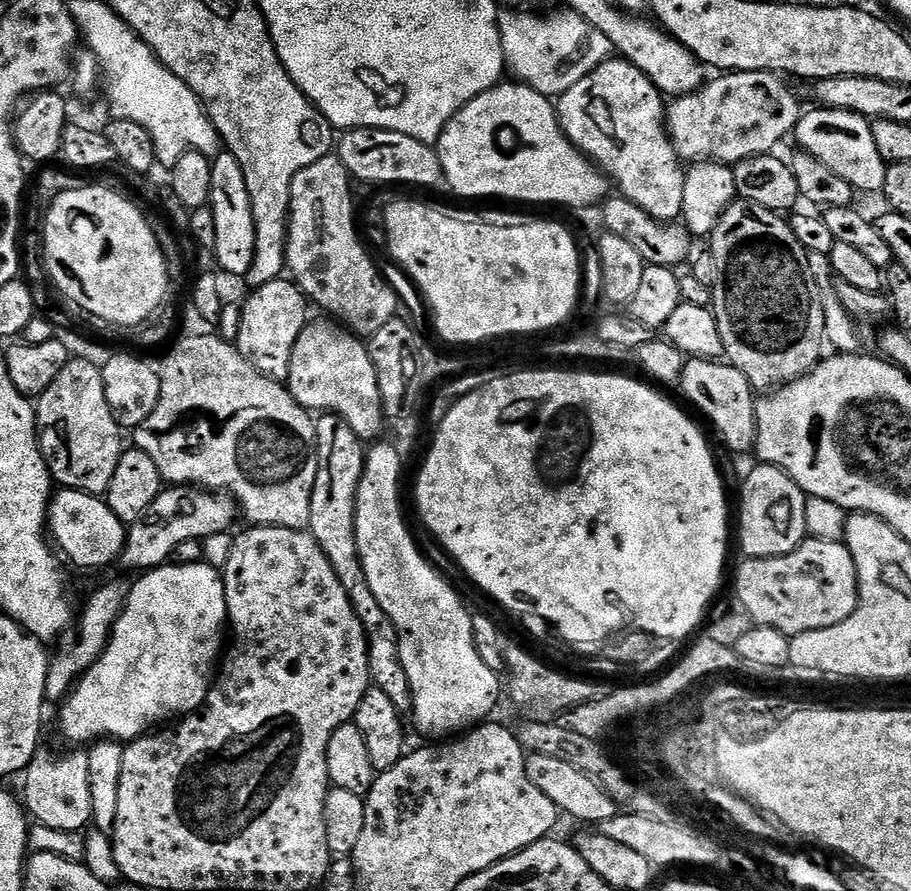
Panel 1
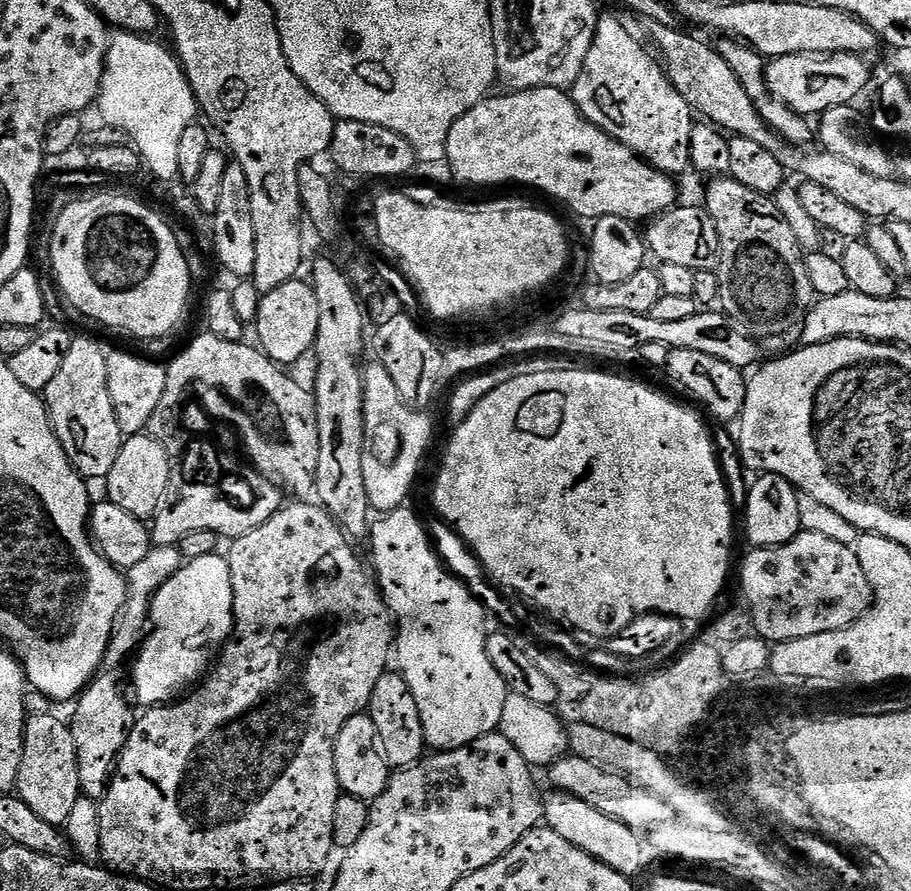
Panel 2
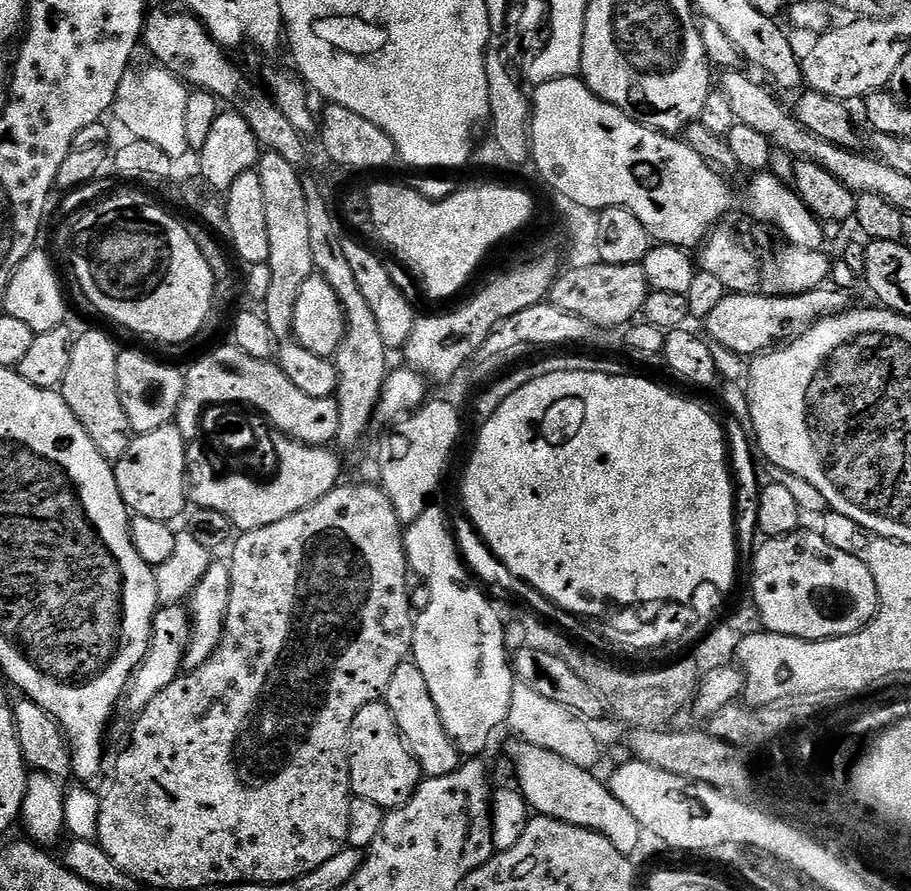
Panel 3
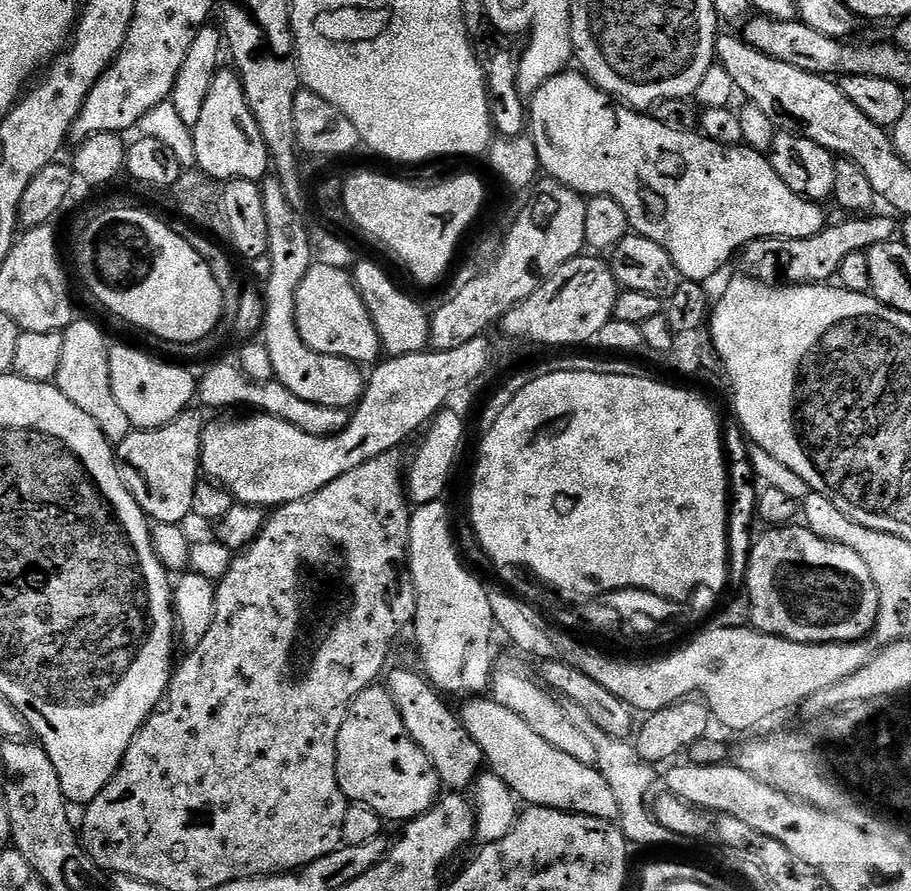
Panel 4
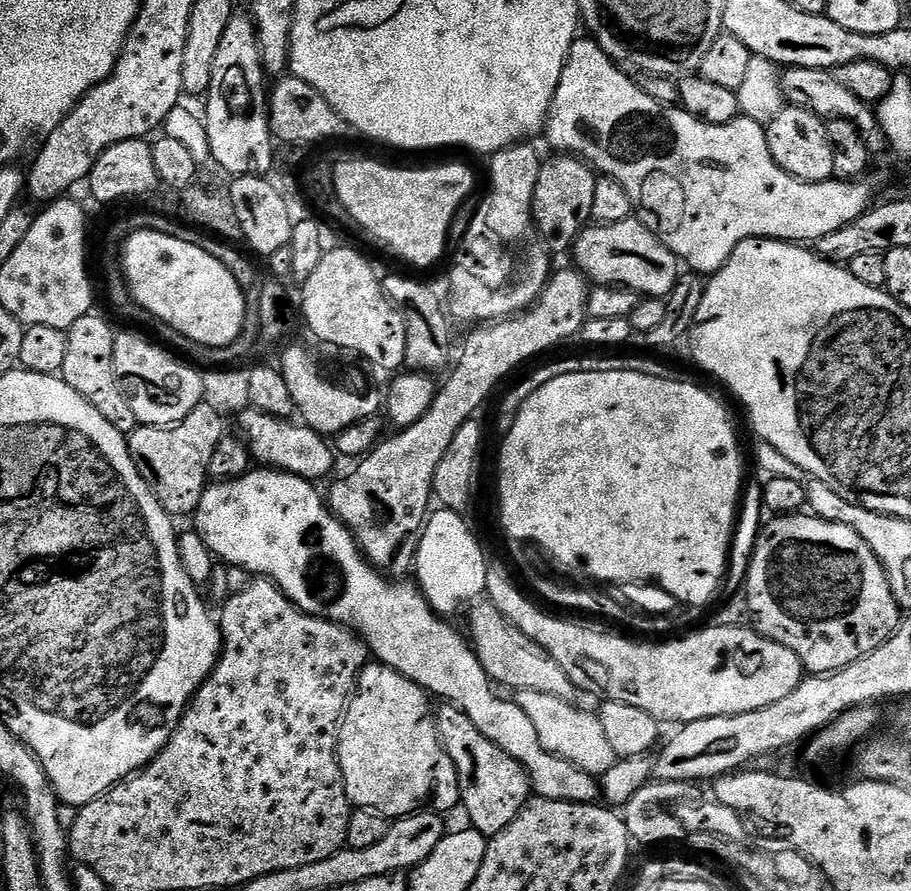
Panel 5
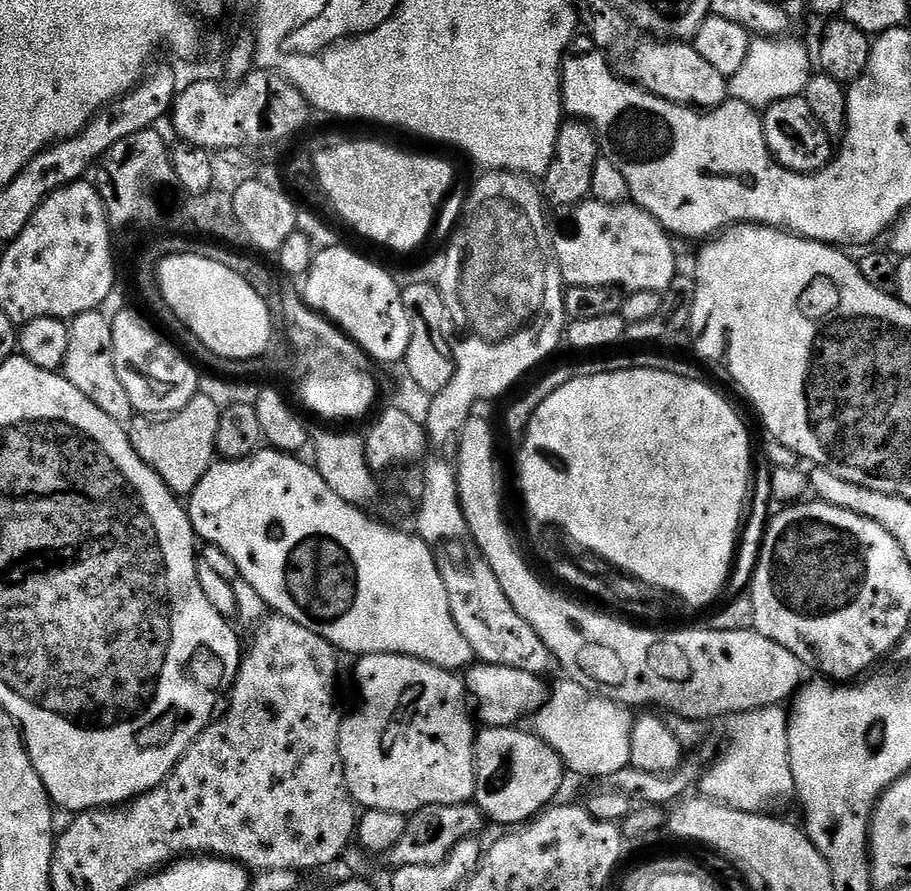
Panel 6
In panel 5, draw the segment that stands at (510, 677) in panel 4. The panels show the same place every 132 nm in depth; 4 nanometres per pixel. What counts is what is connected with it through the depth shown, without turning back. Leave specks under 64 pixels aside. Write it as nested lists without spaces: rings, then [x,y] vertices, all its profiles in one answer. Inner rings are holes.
[[[521,692],[515,697],[514,703],[522,710],[522,714],[526,714],[526,718],[530,718],[530,722],[534,722],[534,730],[538,730],[538,742],[542,742],[545,752],[552,752],[597,778],[616,764],[618,758],[614,754],[614,746],[595,711],[583,712],[575,708],[575,703],[537,692]]]

